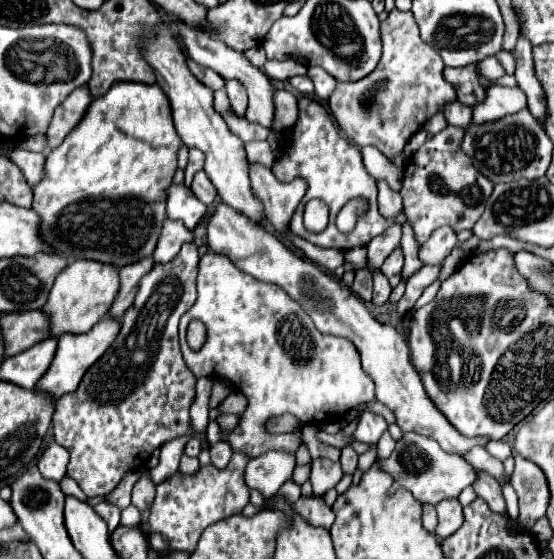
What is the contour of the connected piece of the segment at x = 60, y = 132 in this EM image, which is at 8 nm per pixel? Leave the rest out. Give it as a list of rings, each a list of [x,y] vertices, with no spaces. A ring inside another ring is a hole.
[[[79,86],[75,88],[63,104],[59,104],[55,108],[55,114],[53,114],[53,120],[45,132],[47,136],[47,146],[49,148],[57,148],[65,136],[79,124],[79,120],[83,118],[85,114],[85,108],[91,104],[91,94],[89,94],[89,88],[87,86]]]

